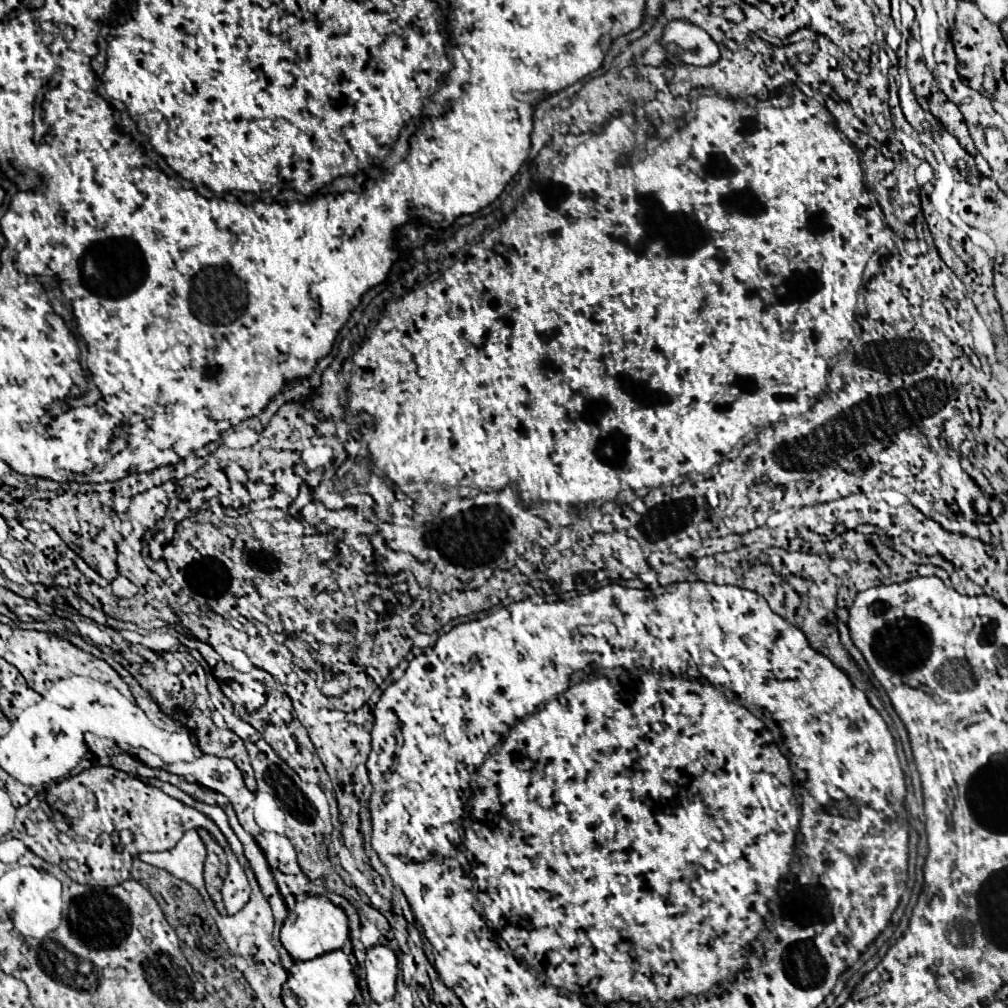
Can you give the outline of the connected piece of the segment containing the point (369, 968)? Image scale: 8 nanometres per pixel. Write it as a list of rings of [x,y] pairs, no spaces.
[[[374,945],[367,950],[364,963],[366,983],[370,997],[376,1003],[394,997],[396,975],[398,975],[398,959],[392,949],[384,945]]]

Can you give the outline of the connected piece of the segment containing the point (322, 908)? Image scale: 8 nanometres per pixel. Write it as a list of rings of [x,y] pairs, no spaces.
[[[300,895],[296,899],[296,907],[288,913],[280,929],[280,941],[284,949],[290,953],[292,959],[300,959],[300,961],[308,961],[328,951],[342,949],[346,939],[348,939],[346,913],[340,907],[336,907],[328,897],[322,895]]]

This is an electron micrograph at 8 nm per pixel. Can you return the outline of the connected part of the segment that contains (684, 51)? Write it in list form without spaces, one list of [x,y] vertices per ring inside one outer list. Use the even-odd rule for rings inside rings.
[[[672,21],[664,27],[662,45],[688,65],[714,65],[720,59],[718,43],[698,25],[688,21]]]

